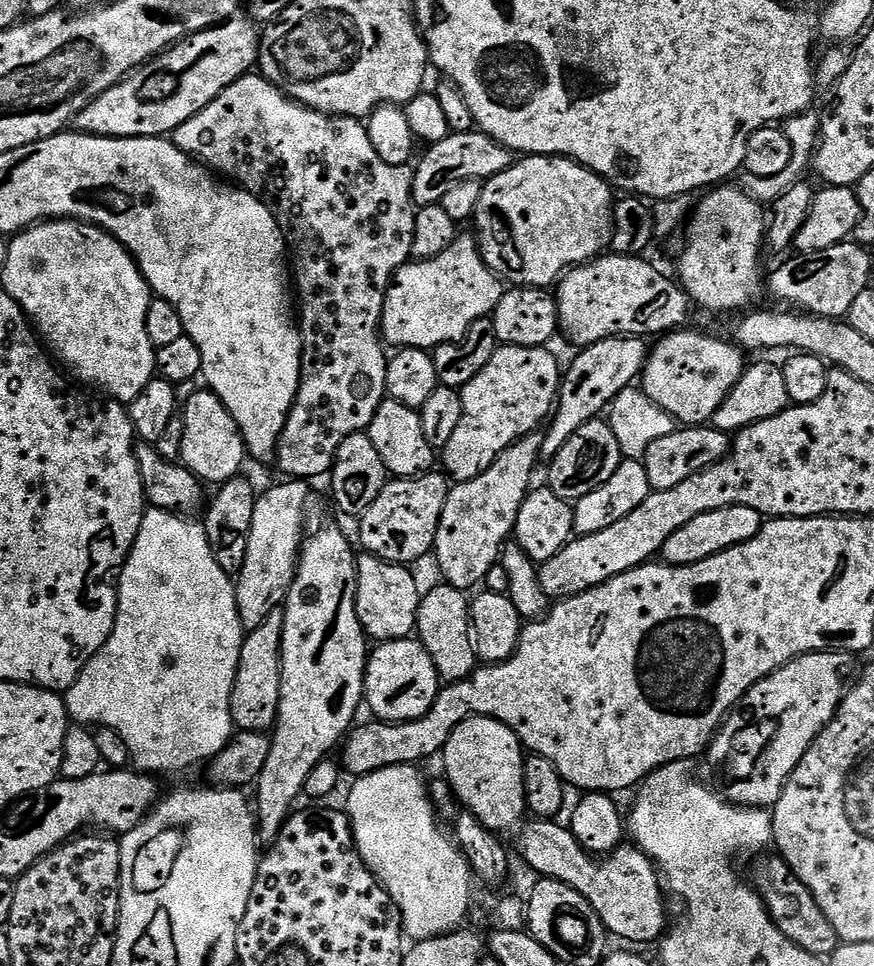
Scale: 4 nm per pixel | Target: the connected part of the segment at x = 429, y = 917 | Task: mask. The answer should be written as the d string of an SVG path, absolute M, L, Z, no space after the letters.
M399 764L398 766L390 766L389 768L383 768L377 772L371 772L359 777L360 808L349 807L347 809L348 820L352 823L352 833L356 839L358 854L362 858L362 862L366 862L366 866L375 874L377 882L388 891L392 903L398 906L403 931L406 933L407 939L412 942L417 940L433 940L435 936L447 936L448 933L457 931L463 925L460 923L467 918L468 911L472 908L472 884L474 885L474 875L472 868L468 865L468 859L456 847L455 839L445 829L445 833L440 829L442 824L437 817L436 811L432 809L429 785L426 783L426 780L424 784L423 778L420 777L420 770L419 767L410 764Z

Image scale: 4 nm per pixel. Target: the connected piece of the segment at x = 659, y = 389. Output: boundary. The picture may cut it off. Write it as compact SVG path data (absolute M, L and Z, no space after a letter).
M673 330L661 335L651 345L648 361L638 384L650 402L687 427L707 425L726 394L737 384L746 367L745 353L727 339L707 336L704 332Z

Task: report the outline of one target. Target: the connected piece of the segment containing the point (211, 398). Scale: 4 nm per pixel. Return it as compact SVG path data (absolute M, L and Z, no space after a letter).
M210 390L203 391L194 393L185 404L183 401L185 434L182 435L180 460L201 482L219 486L241 475L240 467L246 461L246 449L240 428L234 422L230 410L226 410L224 403Z

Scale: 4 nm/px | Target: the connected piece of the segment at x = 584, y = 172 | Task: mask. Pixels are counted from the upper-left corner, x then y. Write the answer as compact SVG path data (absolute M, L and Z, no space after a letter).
M524 156L483 185L474 235L484 265L501 281L548 290L569 269L595 260L605 251L612 235L614 189L577 160Z

